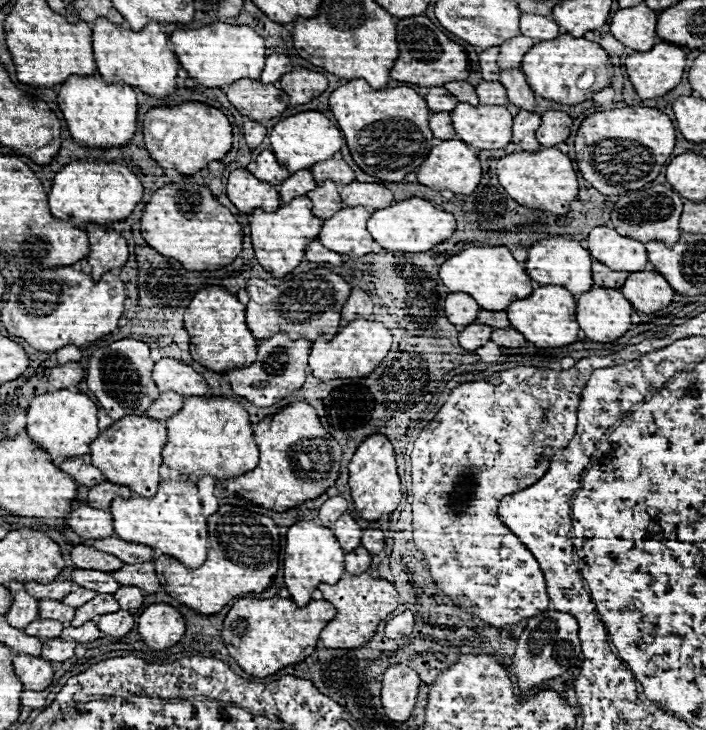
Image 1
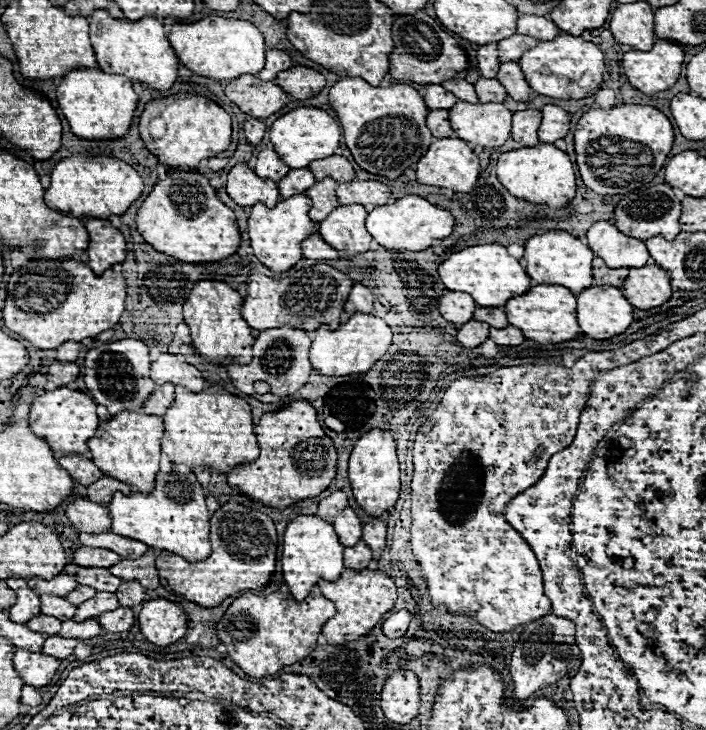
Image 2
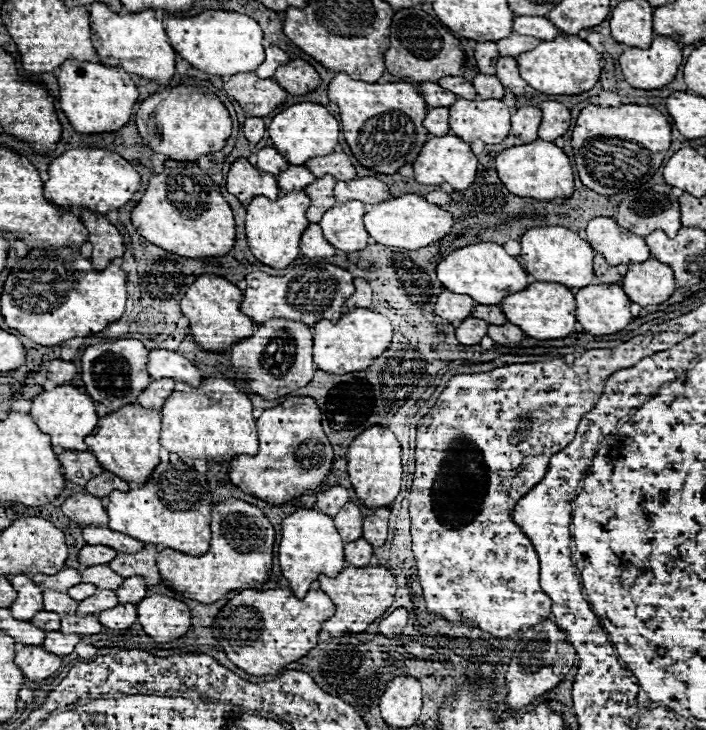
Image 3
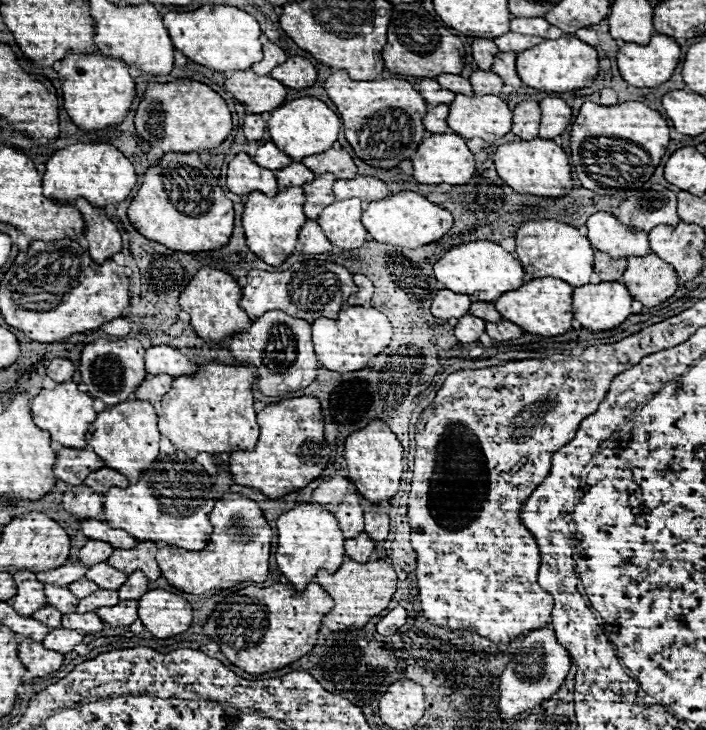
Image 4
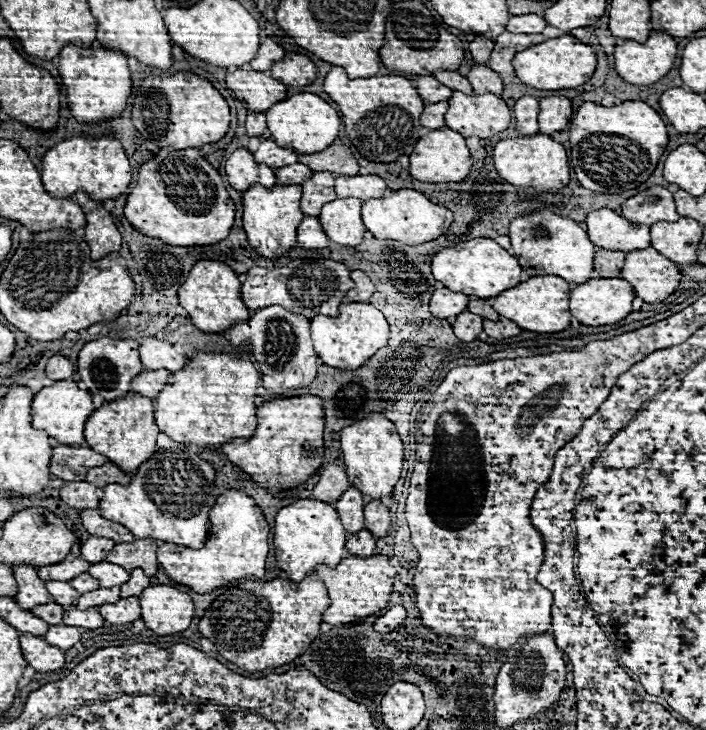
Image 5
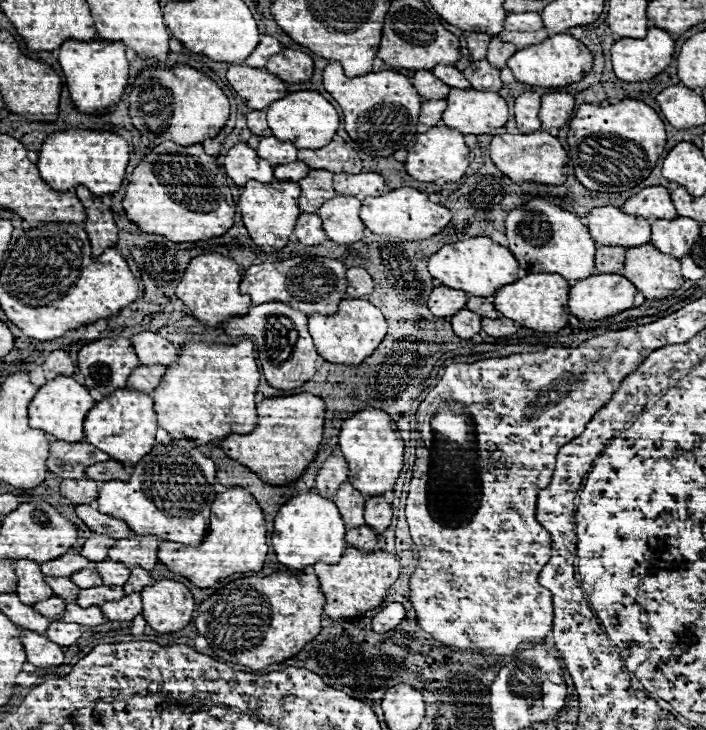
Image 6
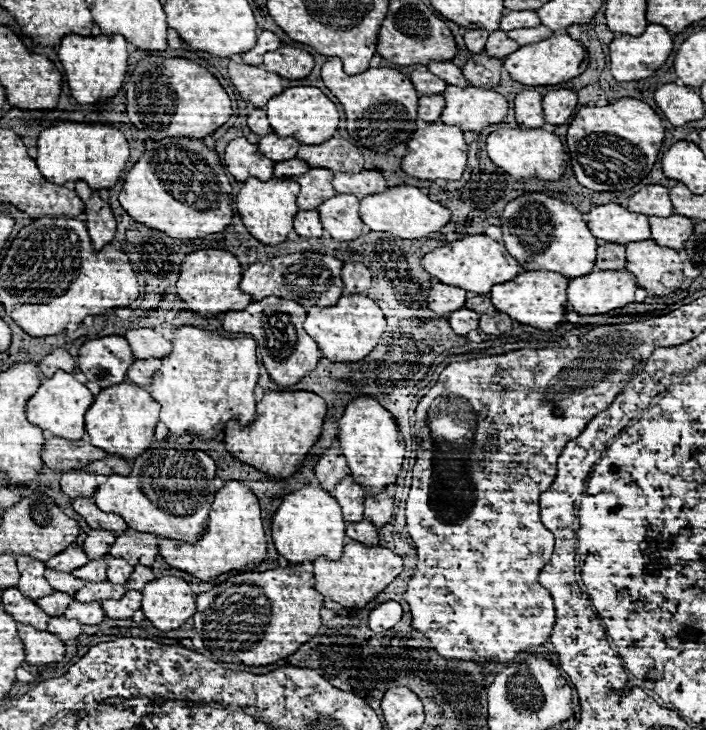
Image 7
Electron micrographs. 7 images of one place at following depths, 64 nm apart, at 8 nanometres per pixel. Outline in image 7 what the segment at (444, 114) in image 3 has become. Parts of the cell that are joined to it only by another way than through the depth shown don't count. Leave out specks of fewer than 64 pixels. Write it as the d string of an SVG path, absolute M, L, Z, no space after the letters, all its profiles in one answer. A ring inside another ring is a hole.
M440 94L420 96L418 100L418 118L424 122L438 122L444 108L444 98Z

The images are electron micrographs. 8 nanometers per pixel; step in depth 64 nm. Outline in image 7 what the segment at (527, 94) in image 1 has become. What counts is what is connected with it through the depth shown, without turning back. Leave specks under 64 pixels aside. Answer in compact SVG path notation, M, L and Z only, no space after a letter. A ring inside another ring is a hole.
M494 30L494 32L490 32L490 36L488 36L488 42L486 42L484 52L490 54L490 56L496 56L496 58L500 58L500 60L504 60L504 58L506 58L510 52L514 52L516 48L518 48L518 44L516 44L514 40L510 40L510 38L506 36L506 32Z

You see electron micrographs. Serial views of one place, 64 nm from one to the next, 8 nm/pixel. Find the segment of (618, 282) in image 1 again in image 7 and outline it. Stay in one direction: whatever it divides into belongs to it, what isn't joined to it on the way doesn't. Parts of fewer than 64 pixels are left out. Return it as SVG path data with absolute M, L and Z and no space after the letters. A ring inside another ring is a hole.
M604 242L598 246L598 258L596 258L596 270L622 270L626 266L626 254L624 244L610 244Z

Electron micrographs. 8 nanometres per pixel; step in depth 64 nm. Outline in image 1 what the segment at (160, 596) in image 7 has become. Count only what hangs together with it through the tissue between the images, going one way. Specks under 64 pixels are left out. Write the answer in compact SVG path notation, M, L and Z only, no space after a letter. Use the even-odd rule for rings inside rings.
M156 602L138 616L138 632L150 648L170 648L184 636L184 618L174 606Z

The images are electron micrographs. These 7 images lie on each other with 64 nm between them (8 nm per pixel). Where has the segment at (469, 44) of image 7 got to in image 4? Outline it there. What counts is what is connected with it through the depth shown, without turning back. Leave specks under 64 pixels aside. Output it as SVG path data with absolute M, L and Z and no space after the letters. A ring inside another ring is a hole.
M476 38L474 44L472 44L472 56L474 56L474 62L478 64L480 70L490 70L492 68L496 52L498 52L498 48L492 40Z

